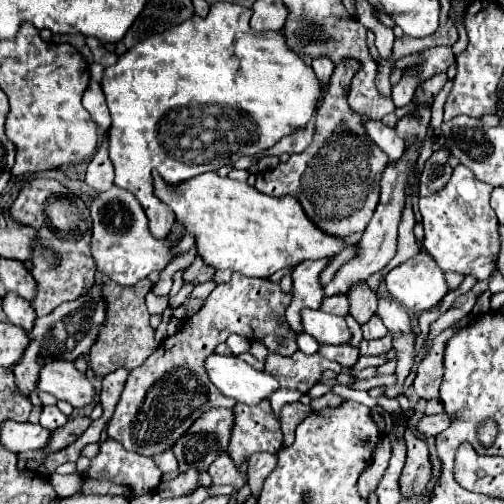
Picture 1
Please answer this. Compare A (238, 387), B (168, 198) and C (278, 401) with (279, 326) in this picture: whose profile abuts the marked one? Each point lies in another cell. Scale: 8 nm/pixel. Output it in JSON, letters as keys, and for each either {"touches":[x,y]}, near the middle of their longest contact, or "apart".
{"A":{"touches":[215,384]},"B":{"touches":[249,276]},"C":"apart"}

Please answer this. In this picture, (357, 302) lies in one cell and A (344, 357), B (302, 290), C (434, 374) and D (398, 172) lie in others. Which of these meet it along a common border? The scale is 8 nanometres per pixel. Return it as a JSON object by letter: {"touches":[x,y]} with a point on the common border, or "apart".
{"A":"apart","B":"apart","C":"apart","D":{"touches":[355,287]}}

